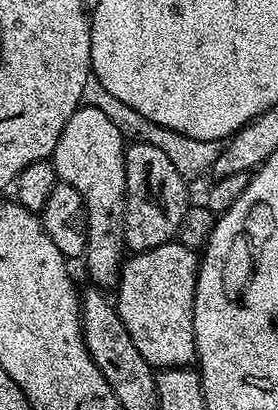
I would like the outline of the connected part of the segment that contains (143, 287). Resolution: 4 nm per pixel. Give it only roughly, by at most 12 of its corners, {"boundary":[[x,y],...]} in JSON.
{"boundary":[[197,251],[120,267],[116,310],[154,368],[197,361]]}

